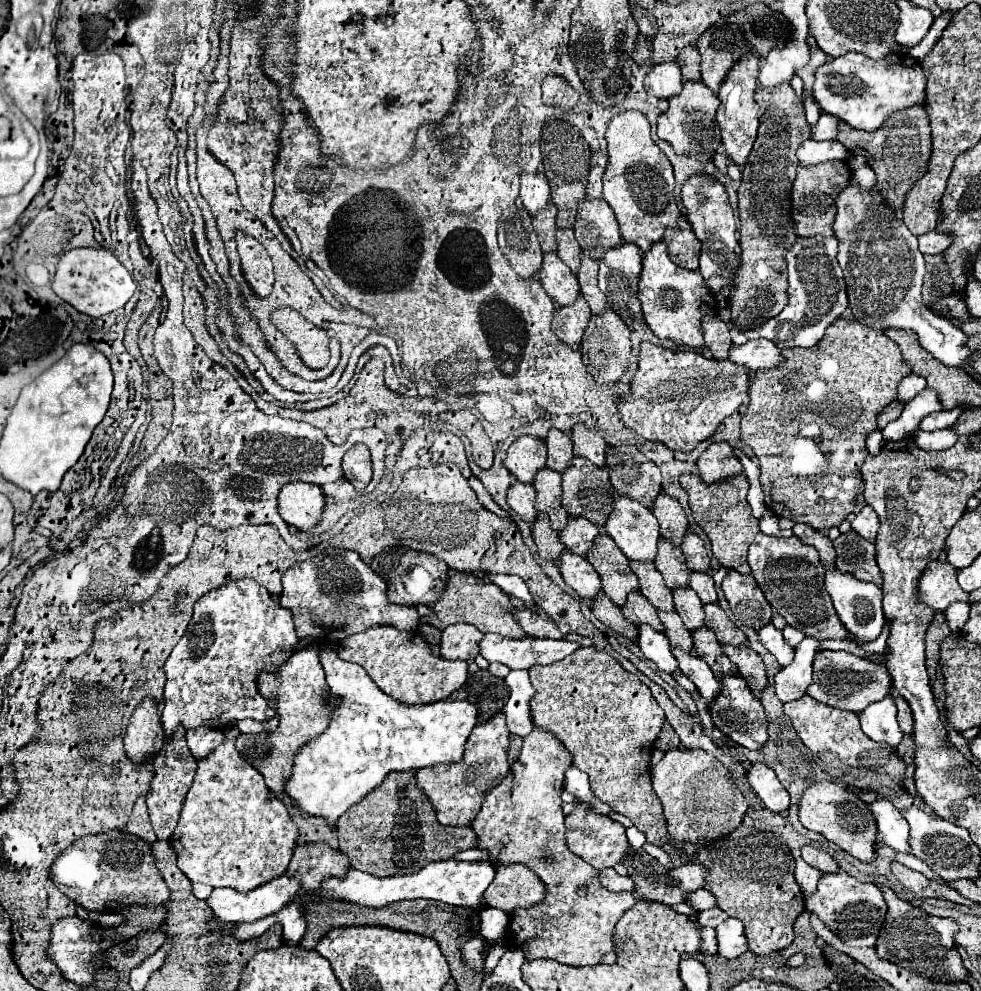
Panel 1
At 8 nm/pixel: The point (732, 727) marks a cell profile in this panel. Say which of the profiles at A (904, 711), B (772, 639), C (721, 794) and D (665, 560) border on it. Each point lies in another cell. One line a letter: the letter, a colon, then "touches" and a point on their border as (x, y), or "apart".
A: apart
B: apart
C: apart
D: apart

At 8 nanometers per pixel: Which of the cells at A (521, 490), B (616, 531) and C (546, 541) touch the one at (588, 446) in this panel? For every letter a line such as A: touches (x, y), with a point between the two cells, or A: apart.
A: apart
B: apart
C: apart

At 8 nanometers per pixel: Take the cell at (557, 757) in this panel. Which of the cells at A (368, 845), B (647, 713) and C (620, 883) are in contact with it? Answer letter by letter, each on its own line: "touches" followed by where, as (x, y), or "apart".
A: touches (474, 835)
B: touches (557, 741)
C: touches (609, 889)

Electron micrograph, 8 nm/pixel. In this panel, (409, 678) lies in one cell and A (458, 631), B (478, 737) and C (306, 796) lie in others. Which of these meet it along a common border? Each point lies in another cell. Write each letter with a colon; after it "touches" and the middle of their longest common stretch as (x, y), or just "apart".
A: touches (454, 659)
B: apart
C: touches (381, 689)

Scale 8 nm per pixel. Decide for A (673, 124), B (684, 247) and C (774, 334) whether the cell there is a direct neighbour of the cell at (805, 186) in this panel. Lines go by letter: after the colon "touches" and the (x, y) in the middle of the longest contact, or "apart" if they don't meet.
A: apart
B: apart
C: touches (815, 235)

